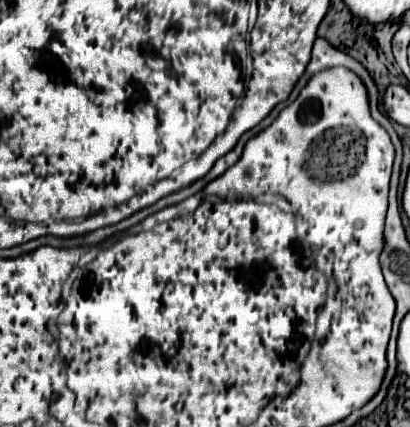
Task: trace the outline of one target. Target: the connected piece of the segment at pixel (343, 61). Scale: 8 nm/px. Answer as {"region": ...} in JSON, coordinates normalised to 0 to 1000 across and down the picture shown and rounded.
{"region":[[[773,91],[768,96],[768,105],[763,105],[763,133],[759,133],[759,143],[754,143],[754,152],[749,152],[749,166],[739,171],[739,180],[729,185],[729,194],[720,199],[720,208],[715,208],[715,232],[724,227],[724,218],[739,208],[739,199],[768,176],[768,171],[778,171],[778,166],[788,166],[788,162],[807,162],[807,157],[822,157],[822,152],[837,152],[841,162],[851,162],[851,166],[861,166],[880,190],[885,190],[885,199],[890,199],[890,208],[895,208],[895,218],[900,218],[900,232],[910,232],[910,204],[915,204],[915,194],[910,194],[910,185],[905,185],[905,176],[895,171],[895,162],[876,148],[876,143],[866,143],[866,138],[856,138],[851,129],[841,129],[841,124],[832,124],[832,119],[822,119],[817,110],[807,110],[793,91]]]}

